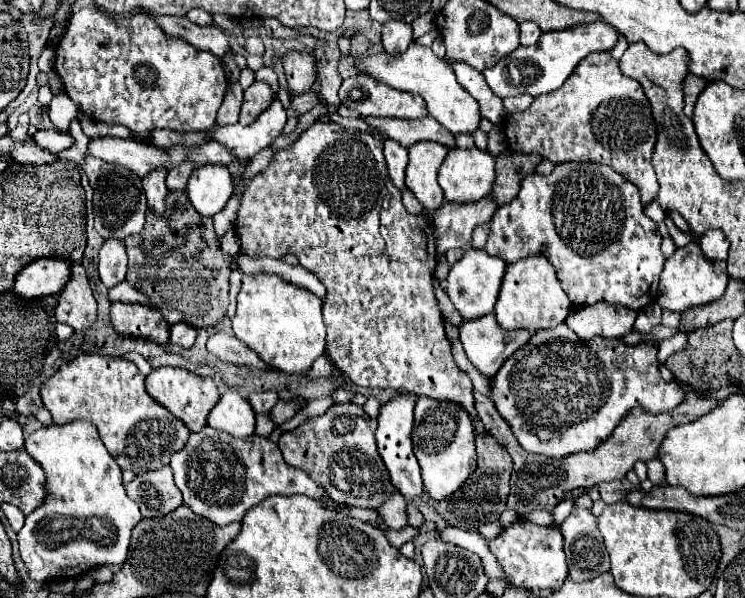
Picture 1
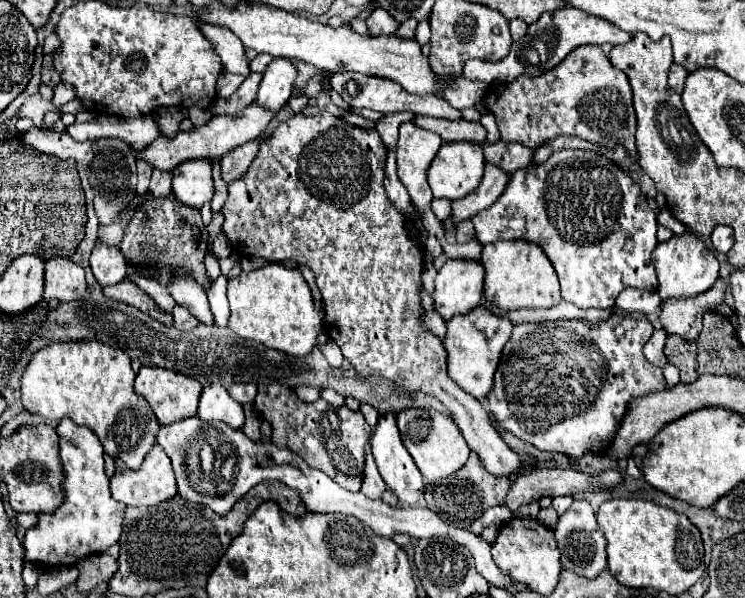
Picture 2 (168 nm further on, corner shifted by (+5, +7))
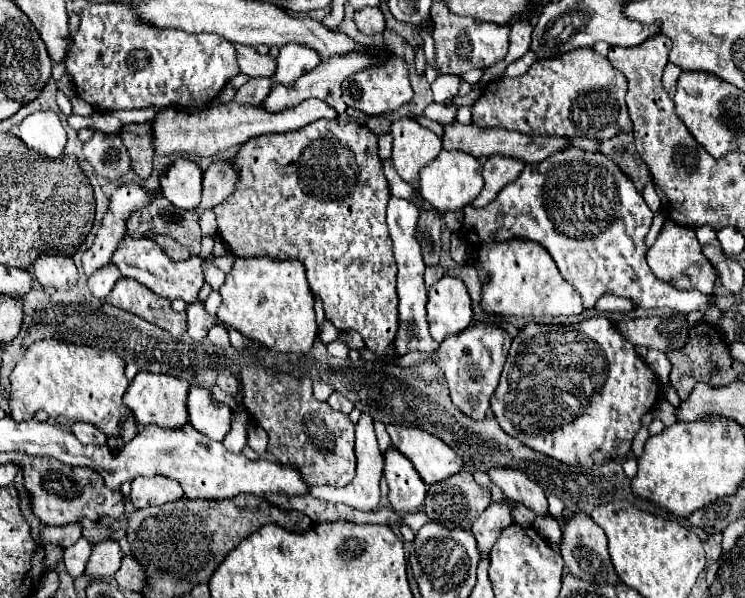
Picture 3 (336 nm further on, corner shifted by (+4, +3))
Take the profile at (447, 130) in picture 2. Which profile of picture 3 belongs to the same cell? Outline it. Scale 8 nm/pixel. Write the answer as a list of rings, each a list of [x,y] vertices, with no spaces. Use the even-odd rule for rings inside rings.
[[[457,121],[445,125],[445,137],[443,137],[443,147],[449,151],[465,151],[471,153],[473,157],[481,155],[507,155],[507,157],[517,157],[525,163],[537,163],[547,159],[553,153],[559,153],[571,143],[565,137],[527,137],[525,133],[515,133],[515,131],[503,131],[503,129],[477,129],[475,125],[461,125]]]

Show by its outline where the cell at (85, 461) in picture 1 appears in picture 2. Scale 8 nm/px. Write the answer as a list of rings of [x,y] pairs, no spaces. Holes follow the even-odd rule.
[[[70,417],[60,419],[56,433],[64,471],[64,481],[60,485],[64,501],[54,513],[38,513],[38,523],[24,535],[26,561],[42,567],[74,565],[88,555],[104,553],[108,547],[118,543],[126,511],[126,505],[114,501],[110,495],[100,439],[90,429],[76,425]]]

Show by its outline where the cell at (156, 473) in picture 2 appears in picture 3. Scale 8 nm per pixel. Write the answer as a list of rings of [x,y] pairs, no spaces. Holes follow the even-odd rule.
[[[139,477],[133,481],[131,501],[137,509],[151,507],[151,505],[163,505],[171,503],[183,497],[183,489],[177,481],[167,477]]]

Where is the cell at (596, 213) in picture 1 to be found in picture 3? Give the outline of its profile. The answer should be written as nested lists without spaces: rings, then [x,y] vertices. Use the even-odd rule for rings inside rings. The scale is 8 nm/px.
[[[577,147],[565,149],[547,157],[541,163],[527,163],[523,173],[503,187],[503,191],[485,207],[463,207],[463,233],[471,245],[481,245],[487,241],[507,241],[507,239],[533,239],[541,243],[549,255],[555,259],[561,275],[569,281],[583,297],[583,307],[593,309],[595,301],[605,293],[615,293],[635,301],[643,309],[675,309],[681,313],[701,311],[707,321],[721,319],[723,311],[713,305],[713,297],[707,297],[695,289],[681,291],[671,283],[657,279],[645,261],[645,235],[653,223],[653,211],[643,201],[641,193],[635,189],[631,179],[603,153],[583,151]]]

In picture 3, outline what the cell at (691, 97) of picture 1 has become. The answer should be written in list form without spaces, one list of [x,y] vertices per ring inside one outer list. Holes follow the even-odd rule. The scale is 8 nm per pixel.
[[[667,63],[667,65],[665,65],[665,71],[663,71],[663,87],[665,87],[665,91],[667,91],[671,97],[675,95],[675,87],[677,87],[679,75],[681,75],[681,69],[679,69],[677,65],[673,65],[673,63]]]

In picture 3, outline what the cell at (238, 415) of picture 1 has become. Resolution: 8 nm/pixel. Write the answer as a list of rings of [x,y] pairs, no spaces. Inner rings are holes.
[[[191,387],[187,395],[187,413],[189,413],[189,423],[201,431],[207,433],[213,441],[223,441],[231,427],[231,417],[233,411],[211,399],[209,391],[205,387]]]

